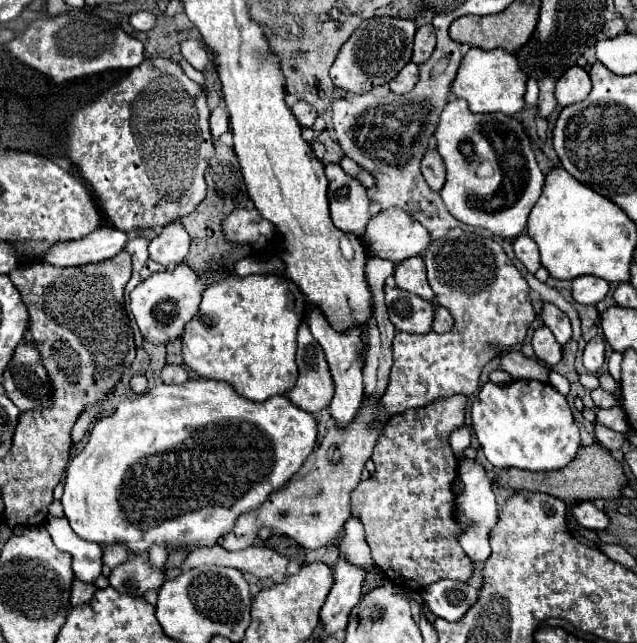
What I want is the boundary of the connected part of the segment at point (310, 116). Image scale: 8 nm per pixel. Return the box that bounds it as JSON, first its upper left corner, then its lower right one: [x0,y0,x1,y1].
[291,102,317,128]

